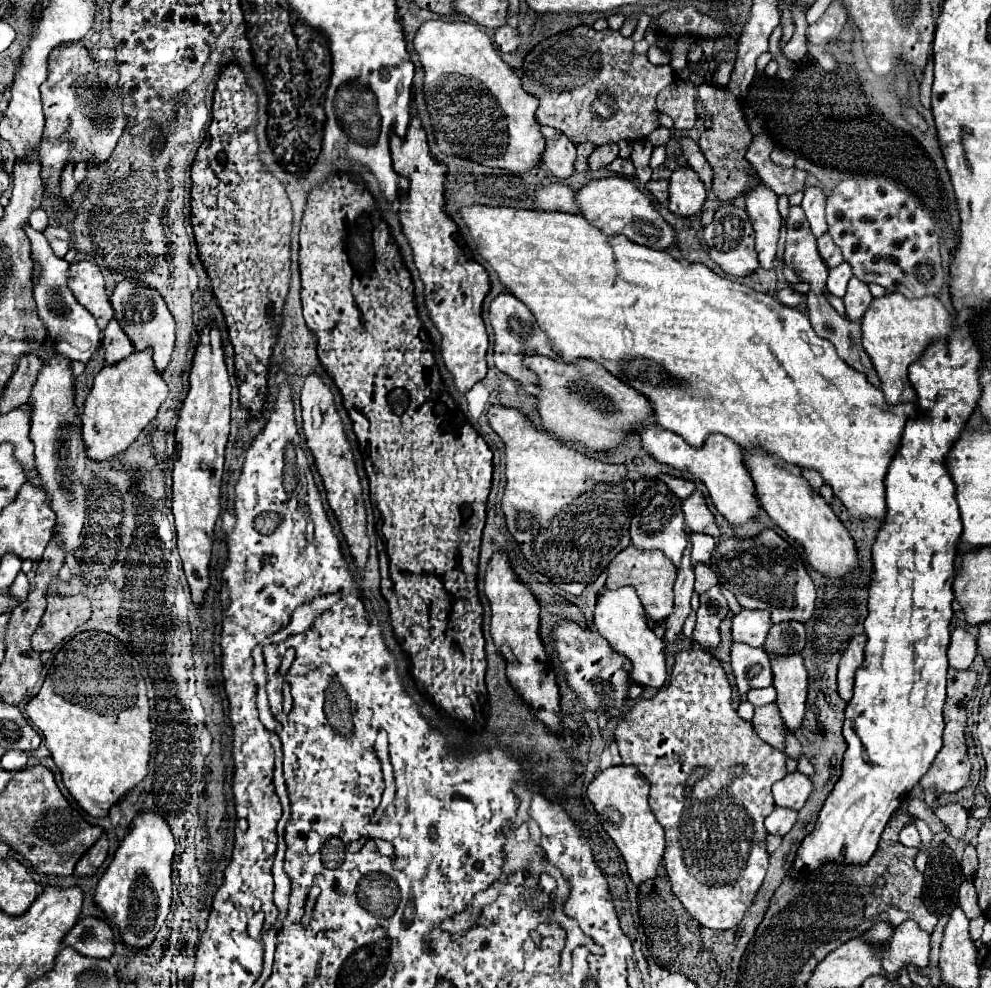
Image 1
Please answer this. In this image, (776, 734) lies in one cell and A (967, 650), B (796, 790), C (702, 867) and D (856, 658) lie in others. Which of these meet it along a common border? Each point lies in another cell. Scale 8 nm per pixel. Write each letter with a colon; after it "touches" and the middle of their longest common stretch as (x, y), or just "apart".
A: apart
B: apart
C: touches (763, 739)
D: apart

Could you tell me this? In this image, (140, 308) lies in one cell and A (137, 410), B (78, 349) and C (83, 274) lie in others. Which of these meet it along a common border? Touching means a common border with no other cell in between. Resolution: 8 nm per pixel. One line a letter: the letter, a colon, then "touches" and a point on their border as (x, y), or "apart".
A: touches (152, 357)
B: apart
C: touches (111, 304)

